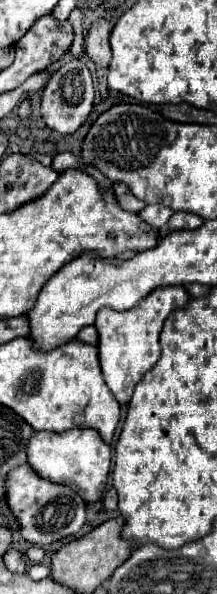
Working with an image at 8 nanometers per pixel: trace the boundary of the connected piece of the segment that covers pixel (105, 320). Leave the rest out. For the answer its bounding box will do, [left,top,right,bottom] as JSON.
[96,287,190,403]

